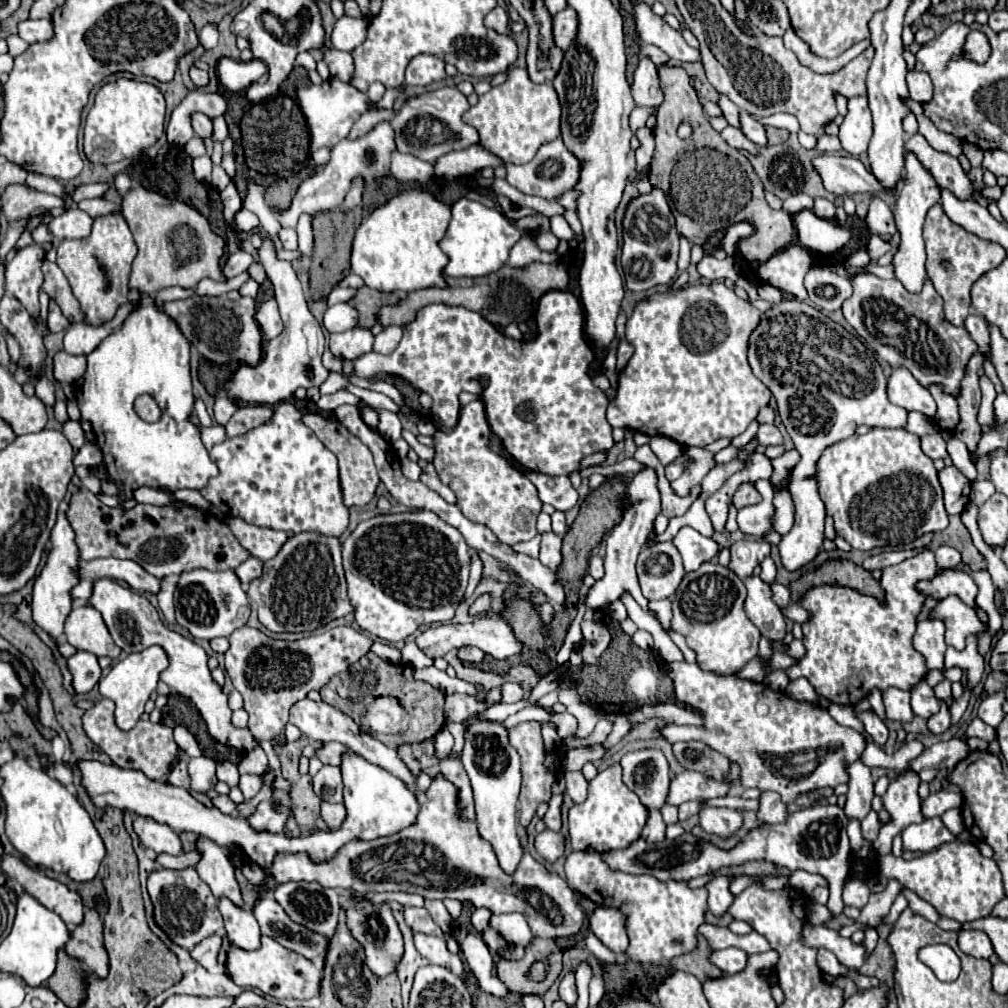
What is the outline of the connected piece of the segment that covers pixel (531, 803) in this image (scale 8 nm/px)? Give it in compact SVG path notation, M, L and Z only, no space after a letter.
M527 721L527 723L519 723L513 729L509 729L509 743L517 749L517 753L521 755L521 773L523 773L523 787L521 787L521 795L519 795L519 825L527 827L529 821L535 815L535 809L539 807L539 803L547 803L551 799L551 787L555 783L555 777L559 771L549 771L549 767L545 767L545 759L549 755L543 737L541 737L541 725L537 721Z

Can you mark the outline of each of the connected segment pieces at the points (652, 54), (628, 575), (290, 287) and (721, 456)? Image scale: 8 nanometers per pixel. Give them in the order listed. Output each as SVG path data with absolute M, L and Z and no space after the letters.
M641 45L639 55L641 55L641 57L647 57L647 59L653 59L655 65L667 63L667 55L665 55L659 47L653 47L653 45Z
M645 467L641 471L637 471L629 481L627 481L627 491L625 491L625 509L623 509L623 517L621 523L617 523L617 527L613 527L613 531L607 537L607 555L605 555L605 575L601 579L595 581L595 585L591 585L587 591L581 593L579 597L579 605L585 603L587 609L605 609L609 603L617 601L621 597L623 591L629 591L635 601L649 613L653 615L653 611L649 611L649 601L643 597L641 587L637 583L637 555L641 553L641 547L647 541L649 531L653 529L653 521L661 511L661 495L657 489L657 473L651 467Z
M263 239L259 257L267 271L267 277L271 279L271 283L275 287L275 299L277 299L279 313L281 313L285 327L277 339L265 341L263 357L255 367L243 363L231 373L231 377L223 383L223 391L227 393L229 399L239 399L245 403L275 405L275 403L289 399L297 387L305 387L305 389L319 387L329 377L329 371L321 363L321 355L325 349L323 329L321 329L321 323L307 309L307 301L303 295L297 271L291 267L289 261L275 259L273 241Z
M728 446L715 453L714 460L716 465L723 465L737 458L738 448Z

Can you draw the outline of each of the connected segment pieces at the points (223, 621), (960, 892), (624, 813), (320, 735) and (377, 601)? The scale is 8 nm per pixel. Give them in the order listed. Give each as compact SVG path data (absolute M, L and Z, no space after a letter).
M193 569L193 571L181 573L181 579L175 591L175 619L195 639L229 637L231 631L247 623L249 613L251 613L251 605L233 571Z
M961 839L943 843L941 847L911 861L883 855L879 859L879 869L887 879L897 879L905 887L913 889L921 899L931 903L941 917L955 919L959 923L989 917L995 903L1005 897L1001 873L995 861L983 857L973 843L961 843Z
M613 765L601 771L589 781L589 797L581 805L569 809L569 837L575 851L609 851L631 845L641 837L641 829L647 823L647 809L639 797L629 791L621 781L621 767Z
M309 697L297 701L297 703L291 707L289 723L293 723L295 727L299 727L301 733L307 735L309 739L315 739L315 741L339 741L339 743L343 743L345 747L349 747L353 753L357 753L357 755L365 757L367 761L371 761L371 763L387 769L389 773L393 773L393 775L399 777L401 781L405 781L405 783L409 783L409 785L415 785L415 777L409 773L409 769L405 767L405 763L397 757L395 749L385 747L379 739L375 739L375 737L371 737L369 733L361 731L361 727L359 727L349 715L337 711L333 705L329 705L329 703L325 703L325 701L319 701L319 703L317 703L317 701L311 701Z
M417 509L395 515L377 515L361 521L343 543L343 567L349 601L361 629L385 641L405 641L423 625L445 623L455 615L469 579L469 547L463 535L431 511Z

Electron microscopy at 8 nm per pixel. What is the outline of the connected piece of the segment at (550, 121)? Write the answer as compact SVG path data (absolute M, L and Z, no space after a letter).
M509 67L505 83L501 83L499 87L493 87L485 95L479 95L477 105L473 105L463 115L463 121L479 131L479 137L481 137L479 143L487 151L497 155L503 163L521 165L521 163L531 161L541 145L545 145L545 143L549 143L549 141L553 141L561 135L559 117L561 117L561 105L559 105L559 99L557 99L557 93L555 93L553 85L551 83L533 83L529 79L529 73L525 71L525 67Z

